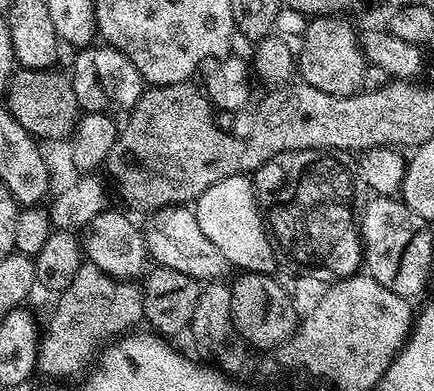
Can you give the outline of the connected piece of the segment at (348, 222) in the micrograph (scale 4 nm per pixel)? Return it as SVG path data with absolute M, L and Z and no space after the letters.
M300 149L287 151L267 159L263 167L252 174L257 207L267 226L267 232L280 260L294 265L305 277L332 283L356 274L363 265L363 246L359 228L359 165L349 151L332 149Z

